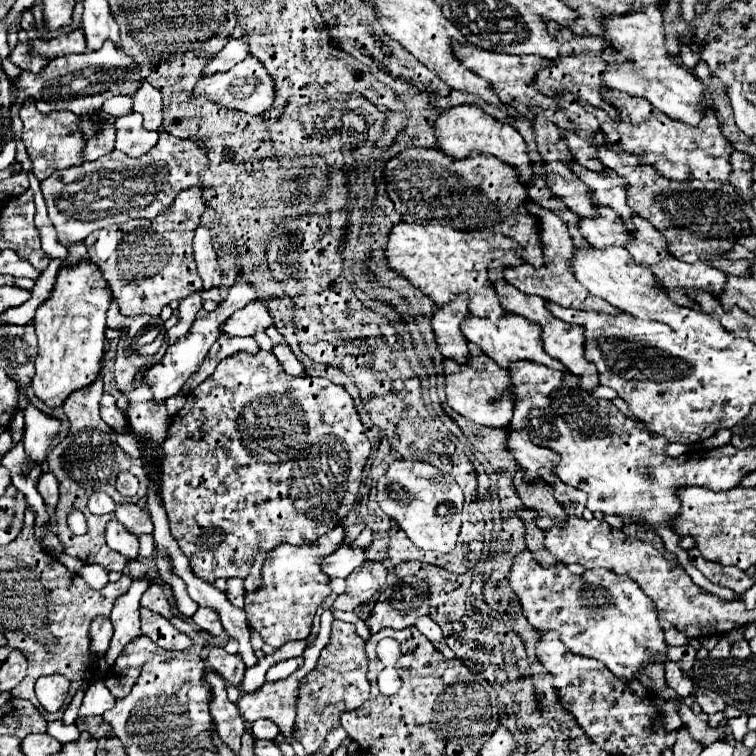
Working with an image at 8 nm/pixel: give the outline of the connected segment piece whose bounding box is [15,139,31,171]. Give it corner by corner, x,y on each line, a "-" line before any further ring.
17,139
17,155
15,155
15,161
21,163
23,171
31,171
31,163
29,163
29,155
25,151
25,145
21,139

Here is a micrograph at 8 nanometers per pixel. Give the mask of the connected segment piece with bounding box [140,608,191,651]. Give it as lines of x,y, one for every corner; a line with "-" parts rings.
140,608
140,615
142,634
151,637
161,649
185,651
191,647
191,639
177,631
165,617
145,608

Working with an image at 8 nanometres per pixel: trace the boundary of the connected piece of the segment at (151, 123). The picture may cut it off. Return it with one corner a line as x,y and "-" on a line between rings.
141,83
137,93
133,93
133,113
143,115
143,127
147,131
157,131
161,127
161,107
163,107
163,97
161,93
151,87
149,83

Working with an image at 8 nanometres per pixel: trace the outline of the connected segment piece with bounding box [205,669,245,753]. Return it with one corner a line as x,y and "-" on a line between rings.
205,669
205,681
211,687
211,701
209,701
209,711
215,719
215,729
219,737
235,751
239,753
241,749
241,735
245,731
245,721
241,717
241,711
237,709
235,703
227,699
227,683
215,673

